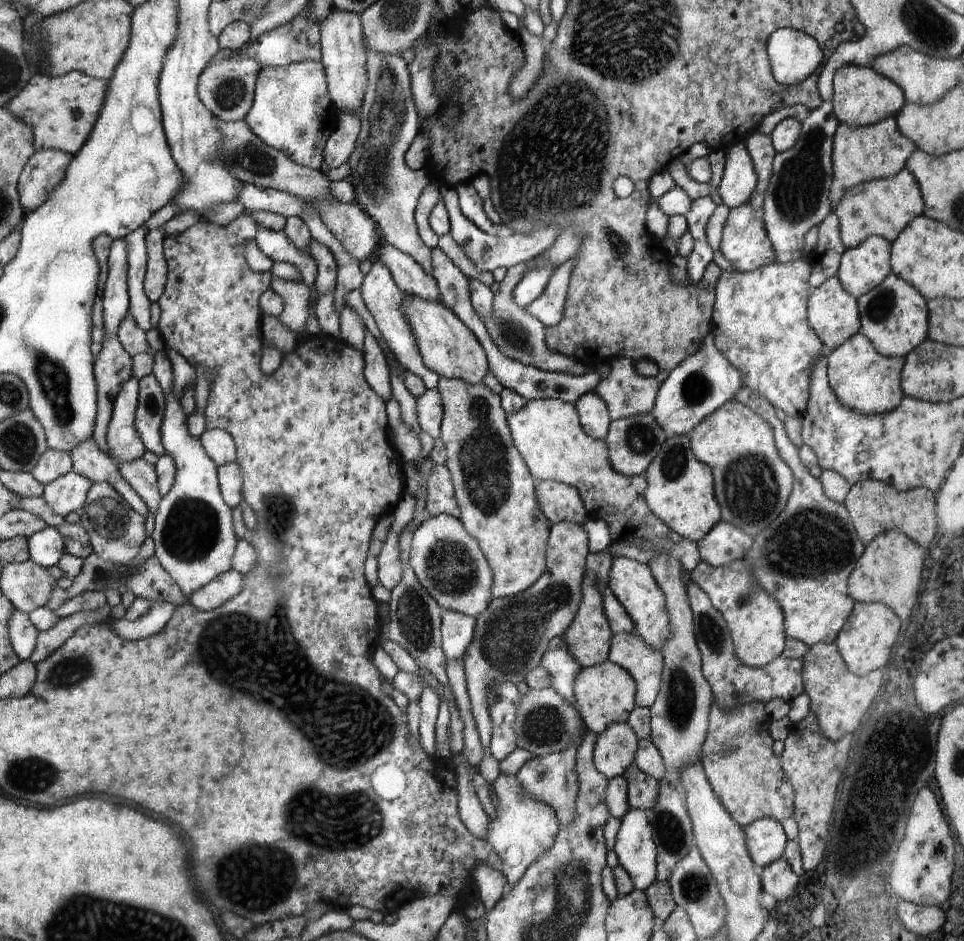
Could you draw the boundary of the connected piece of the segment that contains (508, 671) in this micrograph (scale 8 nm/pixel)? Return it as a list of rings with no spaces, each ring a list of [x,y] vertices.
[[[562,521],[551,524],[545,552],[546,570],[542,576],[516,596],[492,599],[486,610],[475,618],[473,641],[466,648],[463,663],[471,711],[485,750],[477,772],[487,780],[492,790],[492,784],[500,772],[499,762],[489,751],[493,722],[490,722],[486,708],[487,691],[494,682],[500,683],[502,680],[516,685],[525,680],[528,672],[541,664],[549,642],[563,636],[577,615],[583,597],[582,581],[588,553],[589,540],[579,523]]]

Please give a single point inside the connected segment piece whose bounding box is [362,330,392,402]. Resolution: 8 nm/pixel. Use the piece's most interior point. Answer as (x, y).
(376, 371)

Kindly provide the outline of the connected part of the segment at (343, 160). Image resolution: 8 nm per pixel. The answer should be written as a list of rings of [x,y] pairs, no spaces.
[[[345,110],[340,112],[338,129],[330,136],[325,145],[324,159],[330,169],[336,169],[347,164],[361,130],[359,110]]]

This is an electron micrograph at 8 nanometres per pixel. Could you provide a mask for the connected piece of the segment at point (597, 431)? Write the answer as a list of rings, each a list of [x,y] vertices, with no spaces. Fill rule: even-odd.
[[[594,392],[582,395],[574,404],[585,434],[593,439],[605,440],[612,422],[604,401]]]

